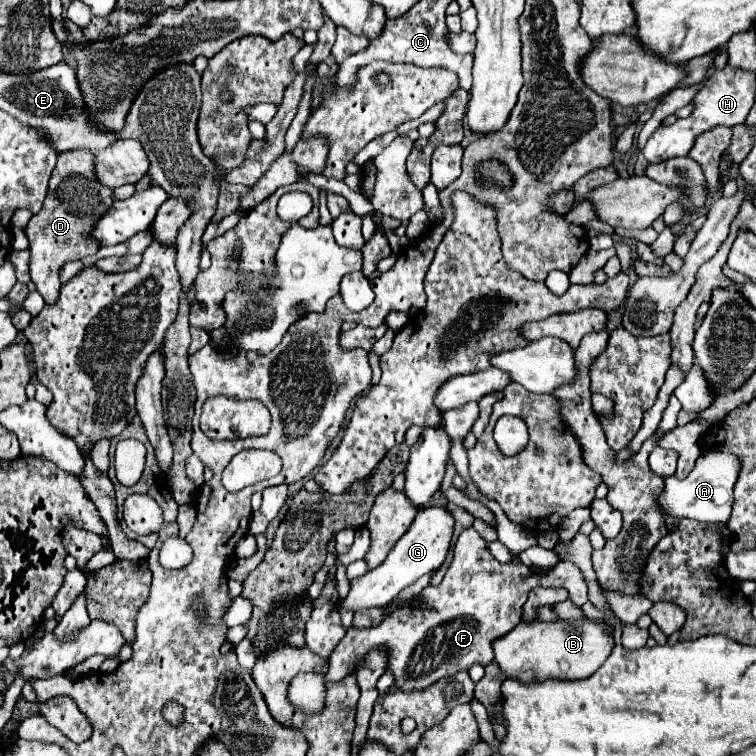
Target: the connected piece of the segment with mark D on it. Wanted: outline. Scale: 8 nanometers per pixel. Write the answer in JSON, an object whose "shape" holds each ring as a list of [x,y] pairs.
{"shape":[[[84,148],[60,152],[50,178],[46,202],[42,210],[34,214],[24,228],[30,242],[30,276],[46,304],[54,304],[54,300],[58,300],[58,292],[62,288],[60,268],[66,262],[90,256],[100,248],[100,244],[92,240],[88,232],[110,206],[112,190],[96,180],[94,154],[86,152]]]}

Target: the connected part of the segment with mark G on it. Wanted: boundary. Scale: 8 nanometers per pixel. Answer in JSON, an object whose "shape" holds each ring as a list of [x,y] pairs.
{"shape":[[[446,506],[420,508],[416,518],[414,518],[414,522],[412,522],[412,526],[396,542],[396,546],[390,550],[390,554],[384,560],[384,564],[380,564],[372,572],[366,572],[364,576],[360,576],[360,578],[350,582],[350,594],[344,600],[344,606],[352,608],[352,610],[386,606],[394,596],[400,594],[400,590],[404,590],[406,586],[414,584],[420,576],[438,570],[444,564],[446,554],[450,550],[452,532],[454,532],[454,518],[446,510]]]}

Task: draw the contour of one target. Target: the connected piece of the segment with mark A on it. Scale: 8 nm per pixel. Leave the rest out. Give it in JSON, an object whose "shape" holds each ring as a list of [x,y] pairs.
{"shape":[[[708,450],[700,454],[694,470],[678,480],[674,476],[664,480],[664,490],[658,494],[658,508],[676,520],[690,518],[704,524],[728,524],[732,514],[732,490],[740,472],[740,462],[734,454],[726,454],[720,450]]]}

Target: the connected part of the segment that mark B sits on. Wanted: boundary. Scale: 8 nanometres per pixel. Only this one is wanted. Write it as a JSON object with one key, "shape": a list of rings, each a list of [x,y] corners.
{"shape":[[[558,620],[558,622],[520,622],[512,632],[494,642],[496,662],[508,678],[528,682],[532,678],[562,678],[580,680],[592,676],[616,646],[614,636],[606,632],[604,624],[594,620]]]}

